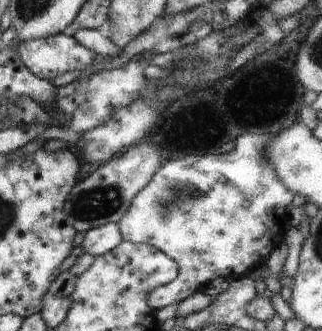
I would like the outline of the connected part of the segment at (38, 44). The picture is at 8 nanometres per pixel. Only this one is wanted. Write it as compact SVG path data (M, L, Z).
M58 33L45 39L26 39L17 42L21 61L33 75L53 81L65 71L84 69L93 63L94 55L73 36Z

